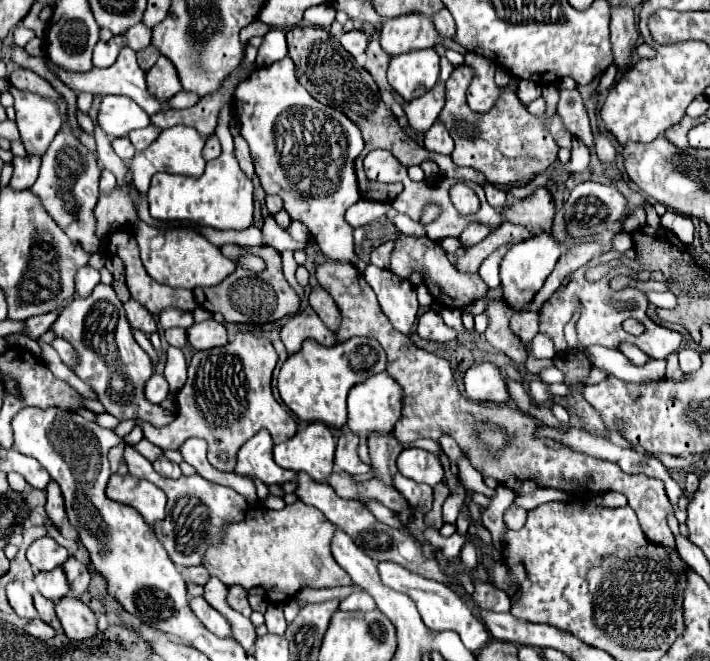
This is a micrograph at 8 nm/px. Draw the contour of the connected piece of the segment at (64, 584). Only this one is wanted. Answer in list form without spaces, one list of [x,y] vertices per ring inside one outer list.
[[[55,568],[51,572],[39,572],[35,576],[35,584],[37,584],[39,592],[53,602],[59,602],[61,598],[65,598],[71,590],[69,582],[65,578],[65,572],[61,568]]]

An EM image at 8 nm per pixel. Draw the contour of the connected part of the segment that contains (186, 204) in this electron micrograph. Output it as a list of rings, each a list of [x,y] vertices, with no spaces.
[[[231,104],[221,108],[217,136],[225,136],[223,154],[217,160],[207,162],[205,174],[199,178],[181,176],[181,174],[167,174],[159,172],[153,176],[147,202],[149,214],[155,220],[189,220],[201,226],[211,226],[217,230],[243,230],[253,224],[253,184],[239,168],[233,156],[233,138],[229,132],[229,120],[233,118]]]

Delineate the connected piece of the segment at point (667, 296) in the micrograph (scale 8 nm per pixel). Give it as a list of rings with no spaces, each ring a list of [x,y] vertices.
[[[647,292],[647,302],[661,306],[661,308],[673,308],[675,306],[675,296],[671,292]]]

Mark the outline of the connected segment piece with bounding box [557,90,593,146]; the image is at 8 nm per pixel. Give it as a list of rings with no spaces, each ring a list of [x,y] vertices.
[[[561,90],[561,98],[559,98],[559,104],[557,104],[557,114],[563,118],[563,124],[567,126],[567,130],[573,136],[581,138],[587,146],[593,144],[587,110],[583,106],[583,98],[581,98],[579,90]]]

